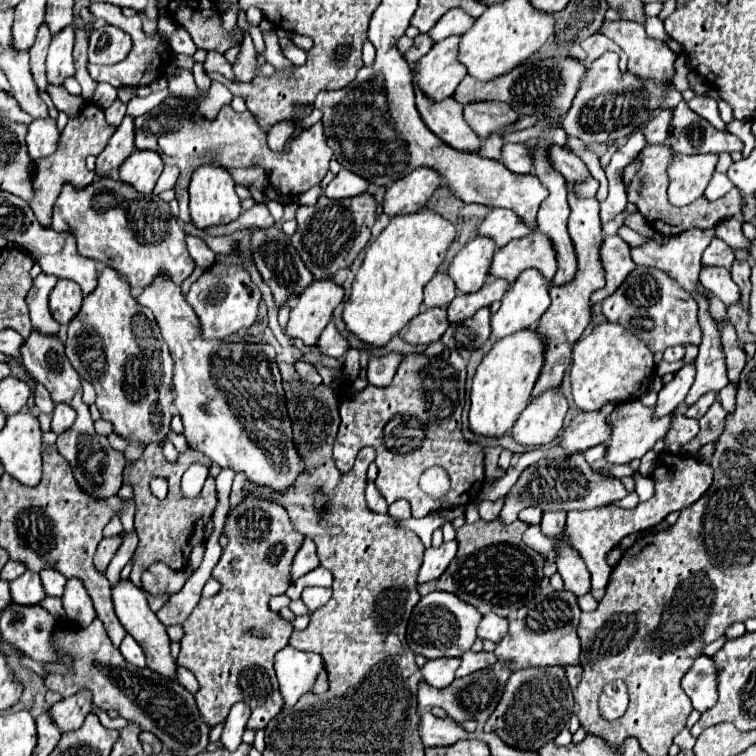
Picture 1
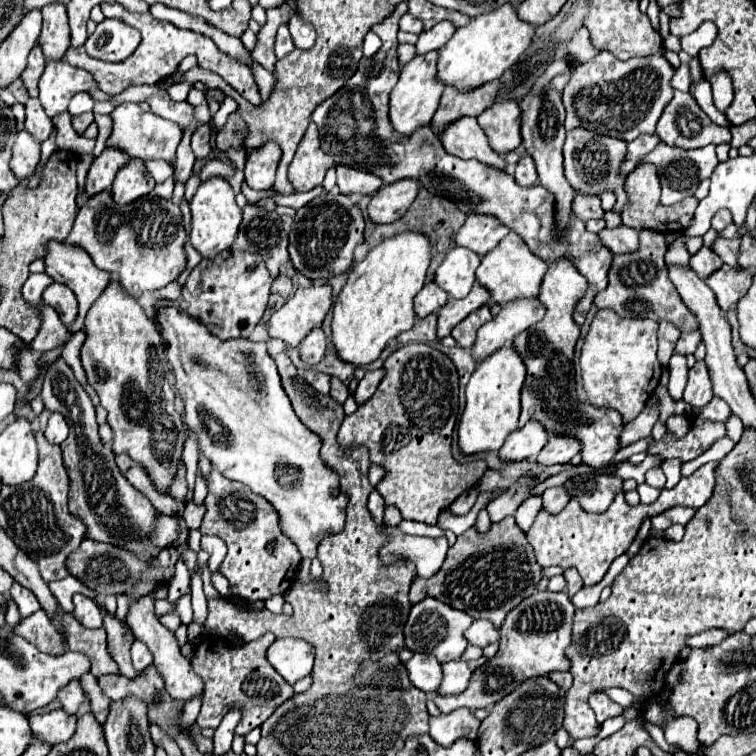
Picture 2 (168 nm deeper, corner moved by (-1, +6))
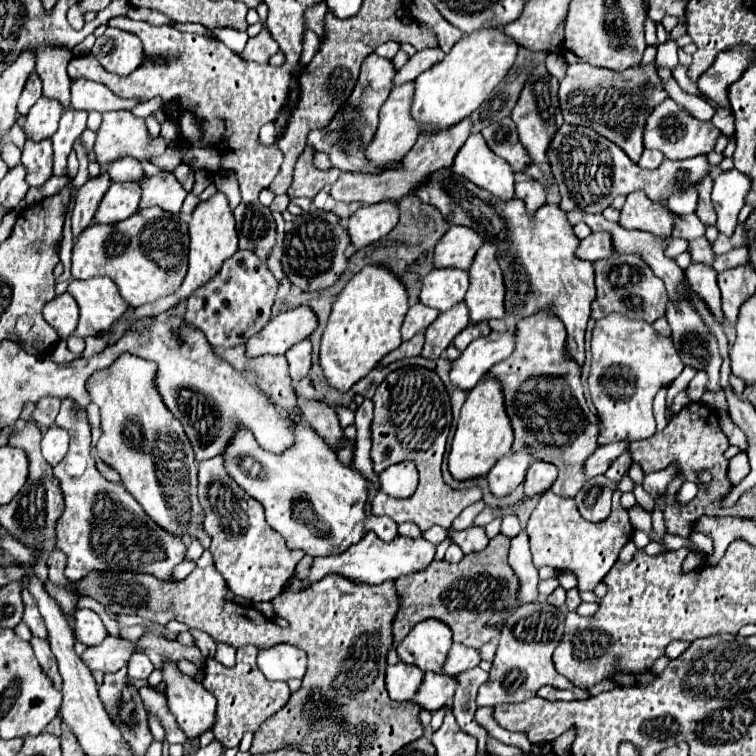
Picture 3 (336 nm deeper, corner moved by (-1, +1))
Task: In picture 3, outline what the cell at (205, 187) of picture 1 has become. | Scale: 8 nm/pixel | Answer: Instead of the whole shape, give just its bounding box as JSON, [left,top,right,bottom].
[108,194,238,346]

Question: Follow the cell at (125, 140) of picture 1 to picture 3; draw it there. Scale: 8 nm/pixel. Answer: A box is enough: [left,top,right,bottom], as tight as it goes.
[72,174,110,240]

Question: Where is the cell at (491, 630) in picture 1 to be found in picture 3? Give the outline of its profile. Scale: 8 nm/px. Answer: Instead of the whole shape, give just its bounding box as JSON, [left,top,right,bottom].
[442,644,480,678]

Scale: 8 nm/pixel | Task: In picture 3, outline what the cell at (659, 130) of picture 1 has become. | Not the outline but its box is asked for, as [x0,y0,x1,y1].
[548,124,712,212]

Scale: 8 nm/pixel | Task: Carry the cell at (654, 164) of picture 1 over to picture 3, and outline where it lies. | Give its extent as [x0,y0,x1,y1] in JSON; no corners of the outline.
[618,190,674,238]

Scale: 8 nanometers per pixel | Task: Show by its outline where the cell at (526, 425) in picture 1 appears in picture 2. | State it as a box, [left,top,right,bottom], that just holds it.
[500,421,548,461]

